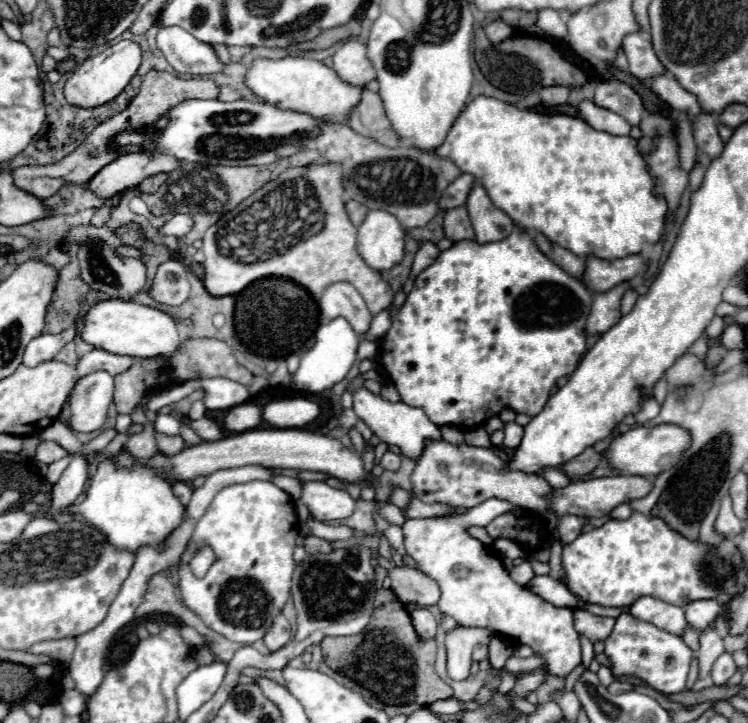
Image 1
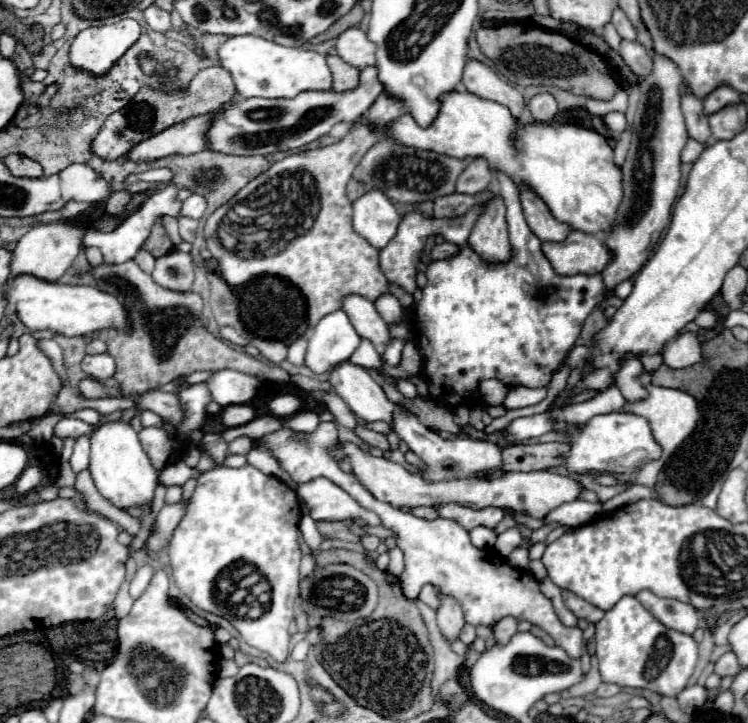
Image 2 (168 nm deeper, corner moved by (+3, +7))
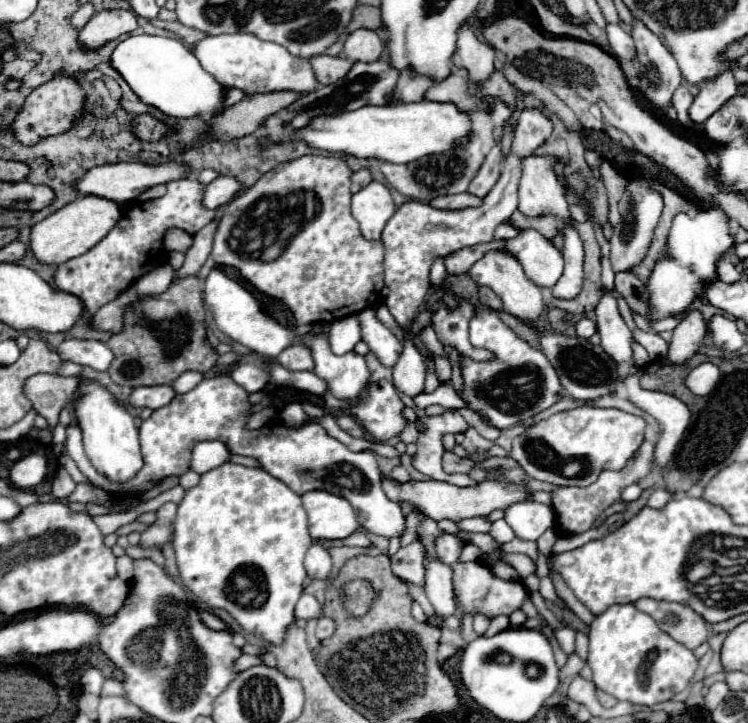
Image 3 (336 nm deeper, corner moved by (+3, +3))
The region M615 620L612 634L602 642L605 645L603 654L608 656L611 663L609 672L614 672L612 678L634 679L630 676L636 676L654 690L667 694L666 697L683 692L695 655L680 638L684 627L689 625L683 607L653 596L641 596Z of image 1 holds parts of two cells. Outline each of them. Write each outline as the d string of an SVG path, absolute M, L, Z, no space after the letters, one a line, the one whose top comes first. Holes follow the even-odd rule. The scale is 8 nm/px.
M641 596L629 606L627 612L636 620L648 622L671 634L681 635L684 627L689 625L683 607L668 604L653 596Z
M627 611L615 620L612 634L602 642L605 645L603 654L608 656L611 663L609 672L614 672L612 678L634 679L630 676L636 676L654 690L667 694L666 697L683 692L695 652L684 644L680 635L665 632L653 624L636 620Z

